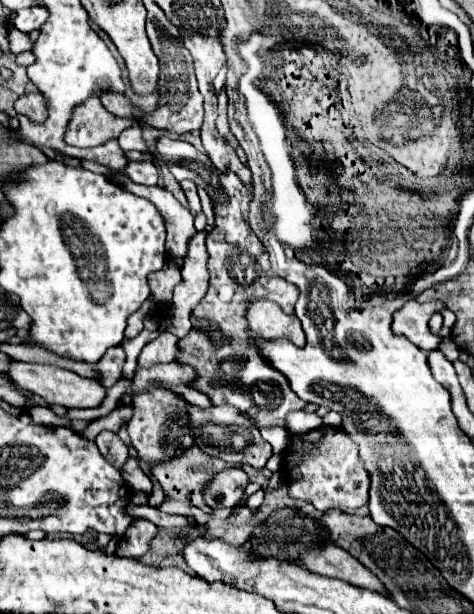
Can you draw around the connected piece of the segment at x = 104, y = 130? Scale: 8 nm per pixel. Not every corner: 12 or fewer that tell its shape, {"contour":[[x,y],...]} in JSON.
{"contour":[[99,97],[73,111],[67,143],[95,147],[133,119],[111,115]]}

